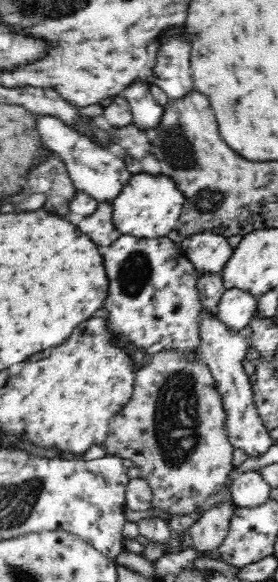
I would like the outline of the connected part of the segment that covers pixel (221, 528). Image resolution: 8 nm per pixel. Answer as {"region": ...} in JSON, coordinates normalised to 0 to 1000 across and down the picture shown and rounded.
{"region":[[[835,859],[795,864],[791,871],[741,878],[698,902],[683,904],[687,940],[712,957],[748,957],[781,948],[817,921],[845,866]]]}

